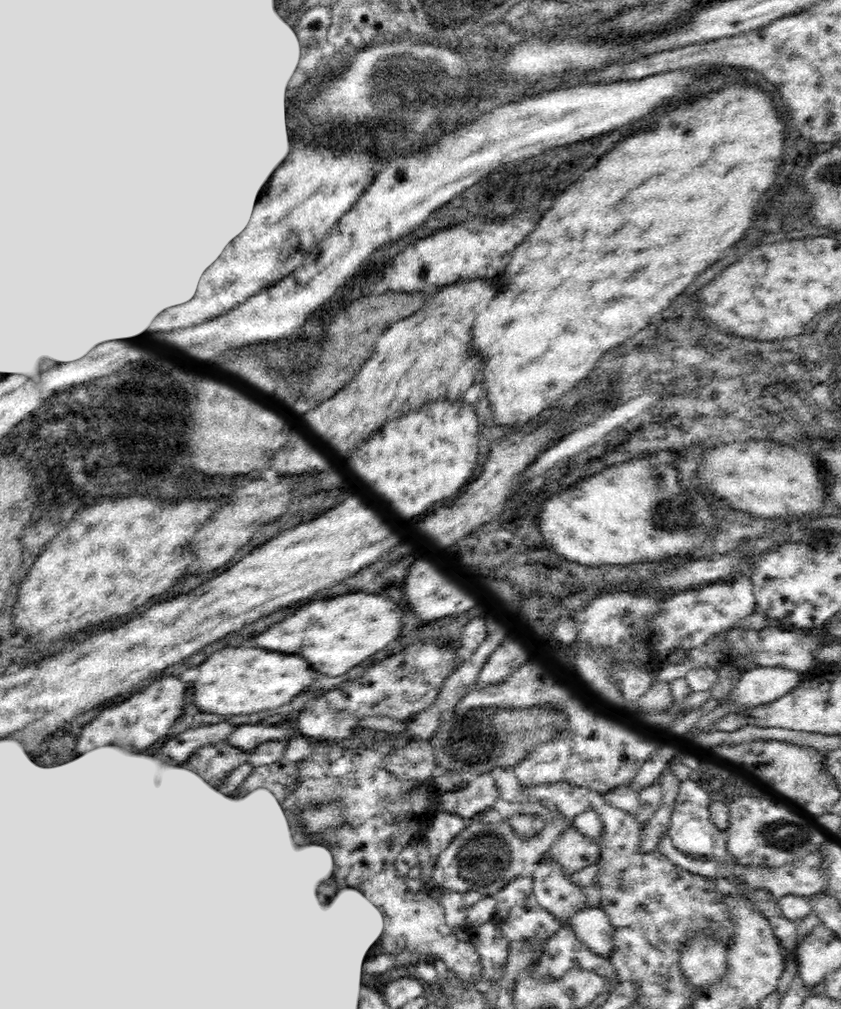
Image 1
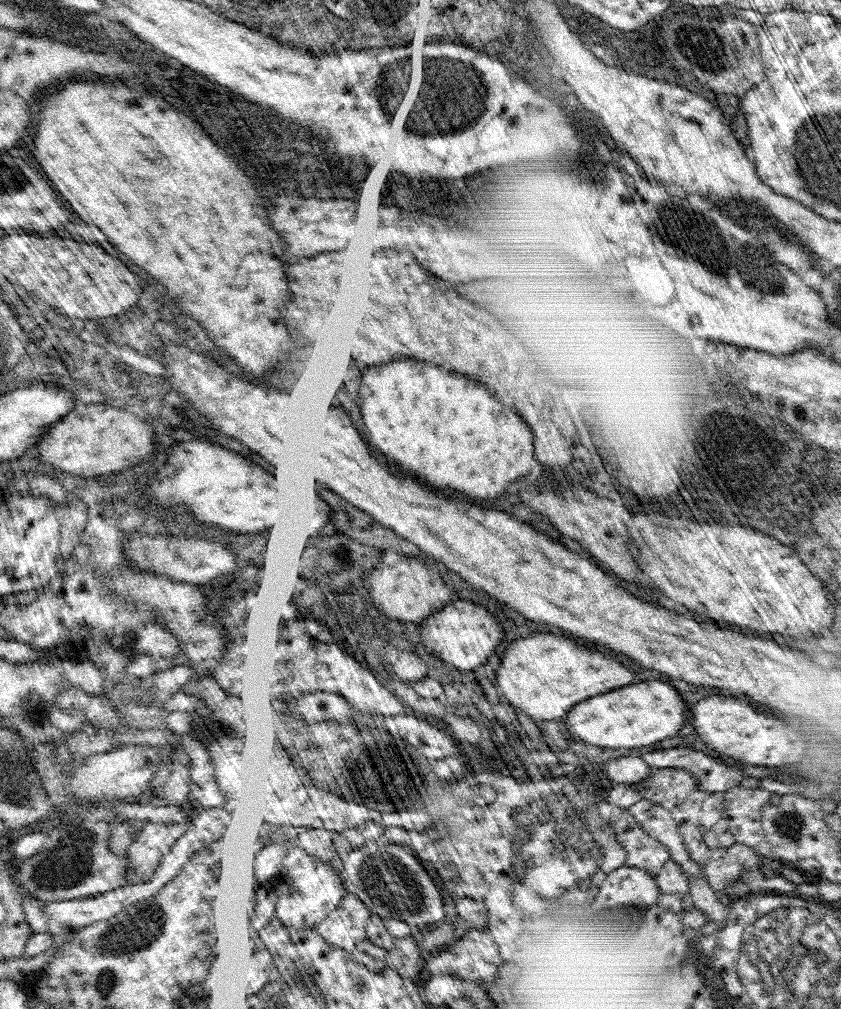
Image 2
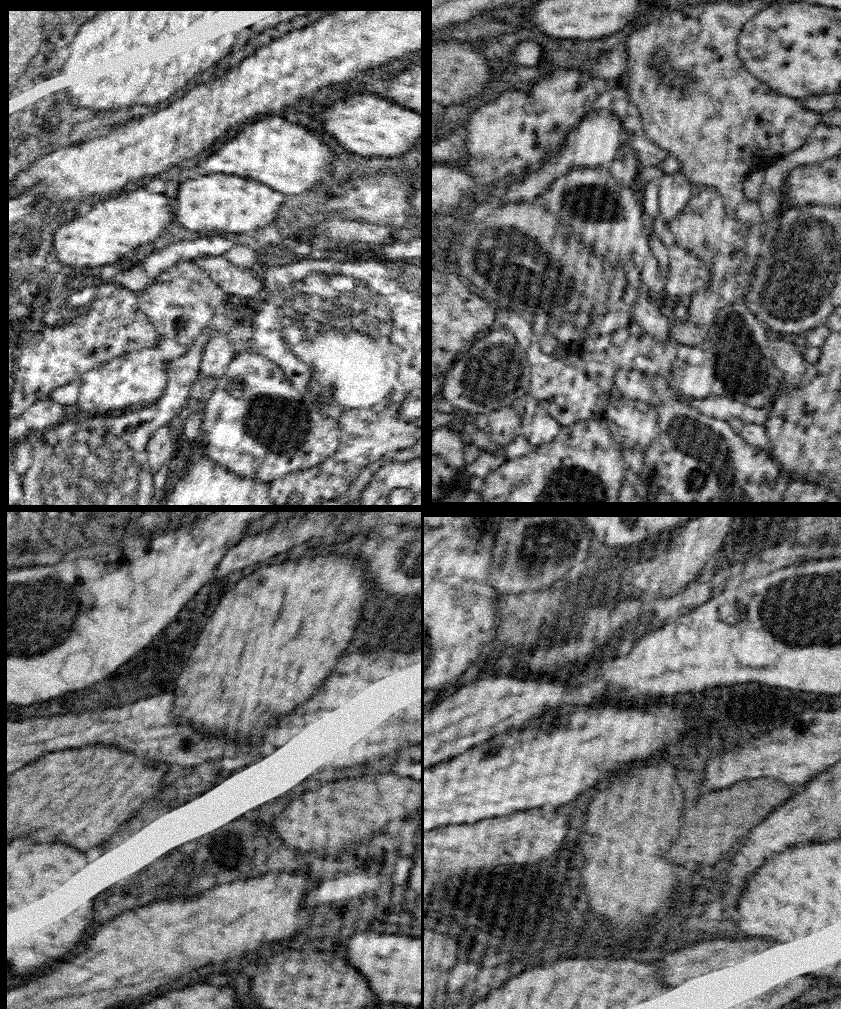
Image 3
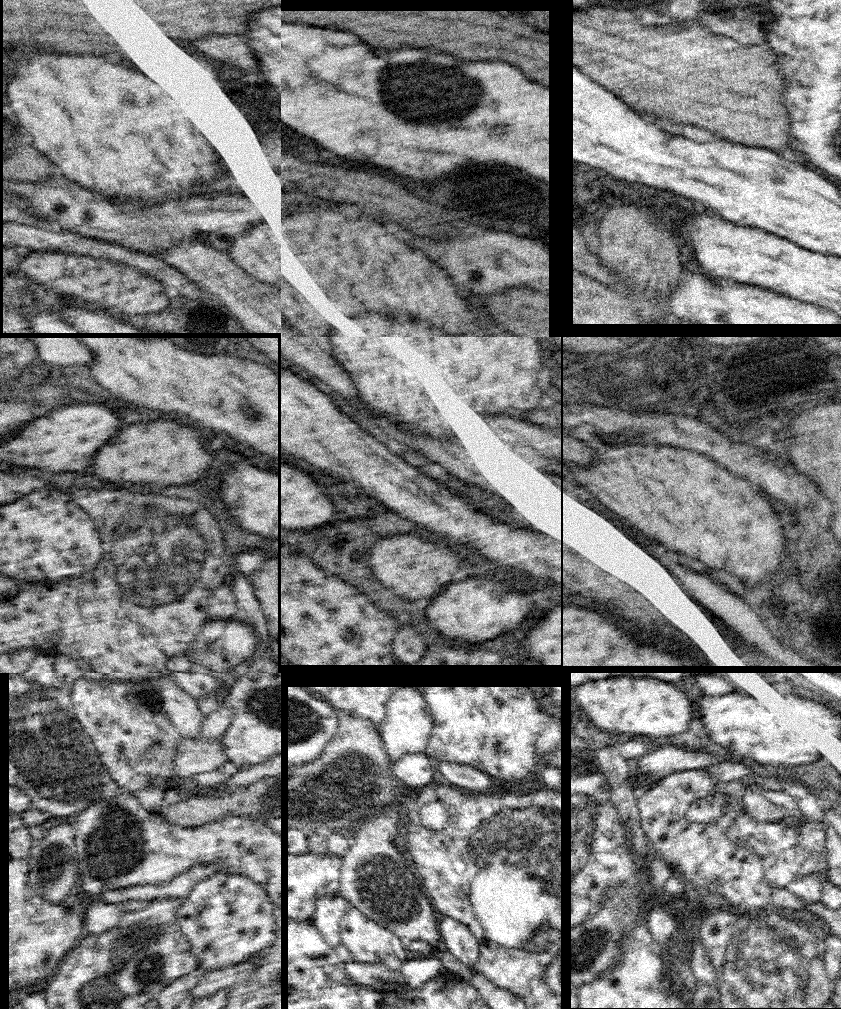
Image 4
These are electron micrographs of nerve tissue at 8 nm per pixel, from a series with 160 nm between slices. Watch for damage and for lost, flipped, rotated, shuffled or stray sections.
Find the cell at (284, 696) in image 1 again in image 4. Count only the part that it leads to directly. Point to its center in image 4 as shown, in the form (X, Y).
(647, 707)

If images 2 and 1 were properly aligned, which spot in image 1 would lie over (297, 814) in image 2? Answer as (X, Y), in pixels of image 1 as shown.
(585, 788)

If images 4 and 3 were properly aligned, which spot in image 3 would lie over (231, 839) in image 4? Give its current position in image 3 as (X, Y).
(630, 353)

